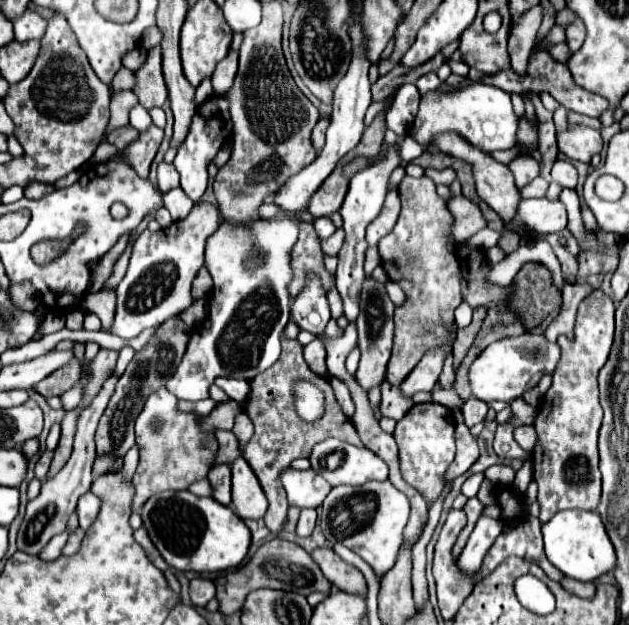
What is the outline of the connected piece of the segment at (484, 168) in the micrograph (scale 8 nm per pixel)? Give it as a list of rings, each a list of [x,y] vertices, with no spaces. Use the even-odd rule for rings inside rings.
[[[447,132],[445,136],[437,136],[433,144],[441,152],[445,152],[445,154],[455,156],[455,158],[461,158],[461,160],[473,164],[473,176],[475,176],[475,186],[477,186],[479,198],[499,214],[499,218],[503,220],[503,224],[509,224],[517,216],[517,208],[519,208],[519,202],[521,202],[521,194],[519,194],[519,190],[517,190],[517,186],[513,182],[511,170],[505,164],[499,164],[489,154],[485,154],[485,152],[469,146],[469,142],[467,140],[461,140],[461,136],[457,136],[455,132]]]

